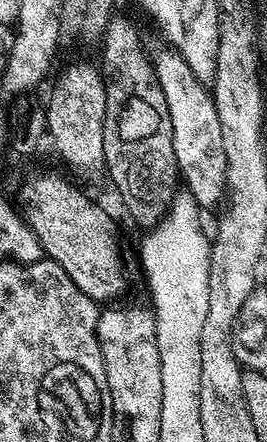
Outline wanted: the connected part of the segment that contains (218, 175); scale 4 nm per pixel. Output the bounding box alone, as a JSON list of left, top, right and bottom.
[155,53,228,209]

